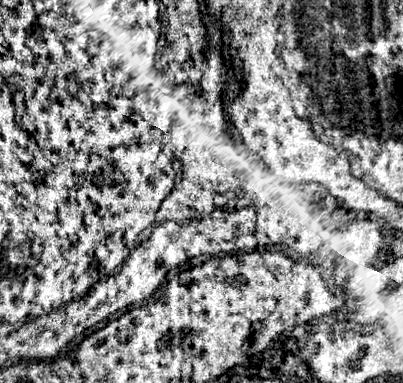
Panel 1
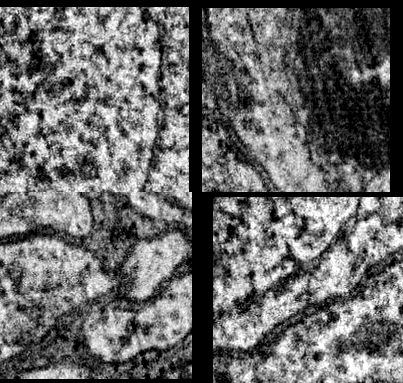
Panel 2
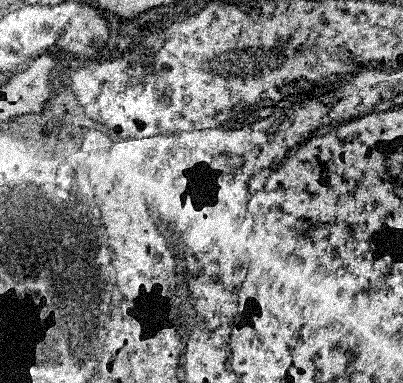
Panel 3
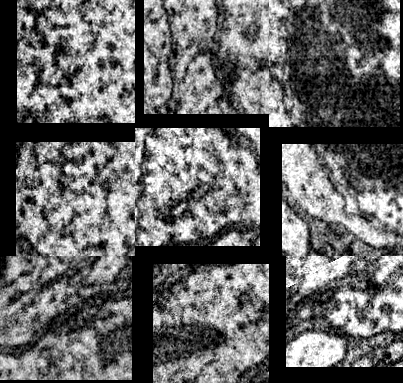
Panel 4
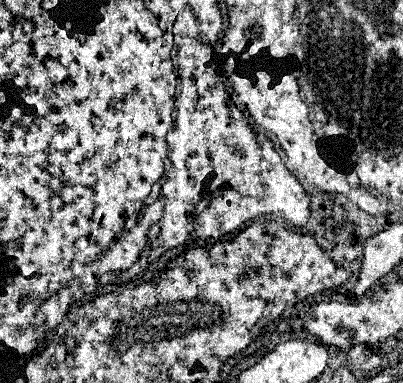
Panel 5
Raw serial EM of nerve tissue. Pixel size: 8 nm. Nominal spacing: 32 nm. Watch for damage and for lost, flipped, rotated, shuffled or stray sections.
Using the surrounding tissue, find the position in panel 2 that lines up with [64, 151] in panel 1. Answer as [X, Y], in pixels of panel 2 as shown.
[34, 141]

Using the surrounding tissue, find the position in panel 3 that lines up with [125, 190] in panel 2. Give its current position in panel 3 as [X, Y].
[270, 199]

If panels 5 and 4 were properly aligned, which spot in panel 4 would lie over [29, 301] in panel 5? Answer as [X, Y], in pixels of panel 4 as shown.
[21, 294]

